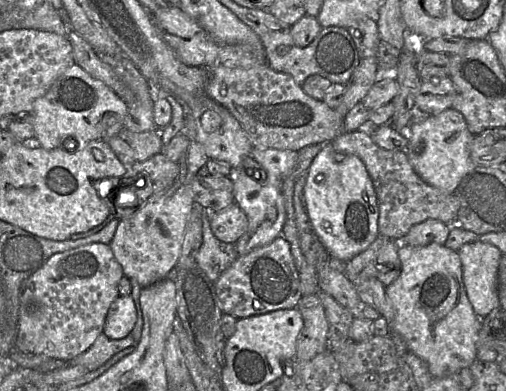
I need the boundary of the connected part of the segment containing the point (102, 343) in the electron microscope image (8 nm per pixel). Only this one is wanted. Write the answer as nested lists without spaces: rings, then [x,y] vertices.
[[[130,279],[130,281],[132,287],[131,296],[135,302],[137,312],[137,321],[132,332],[120,340],[112,340],[102,332],[99,334],[94,344],[86,352],[78,355],[68,364],[82,365],[89,371],[93,371],[104,365],[118,352],[139,343],[144,324],[143,313],[140,306],[140,294],[142,287],[135,279]]]

